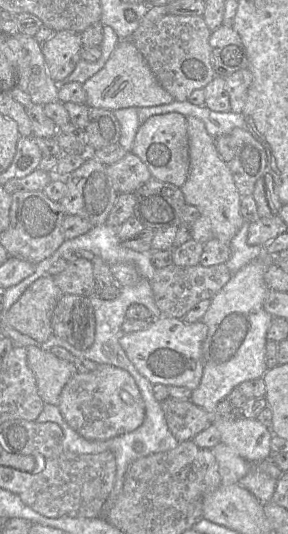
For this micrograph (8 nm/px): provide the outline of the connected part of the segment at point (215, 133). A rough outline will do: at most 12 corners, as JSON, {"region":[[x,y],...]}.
{"region":[[186,101],[138,108],[149,117],[178,112],[203,121],[211,137],[246,130],[242,113],[216,112]]}

